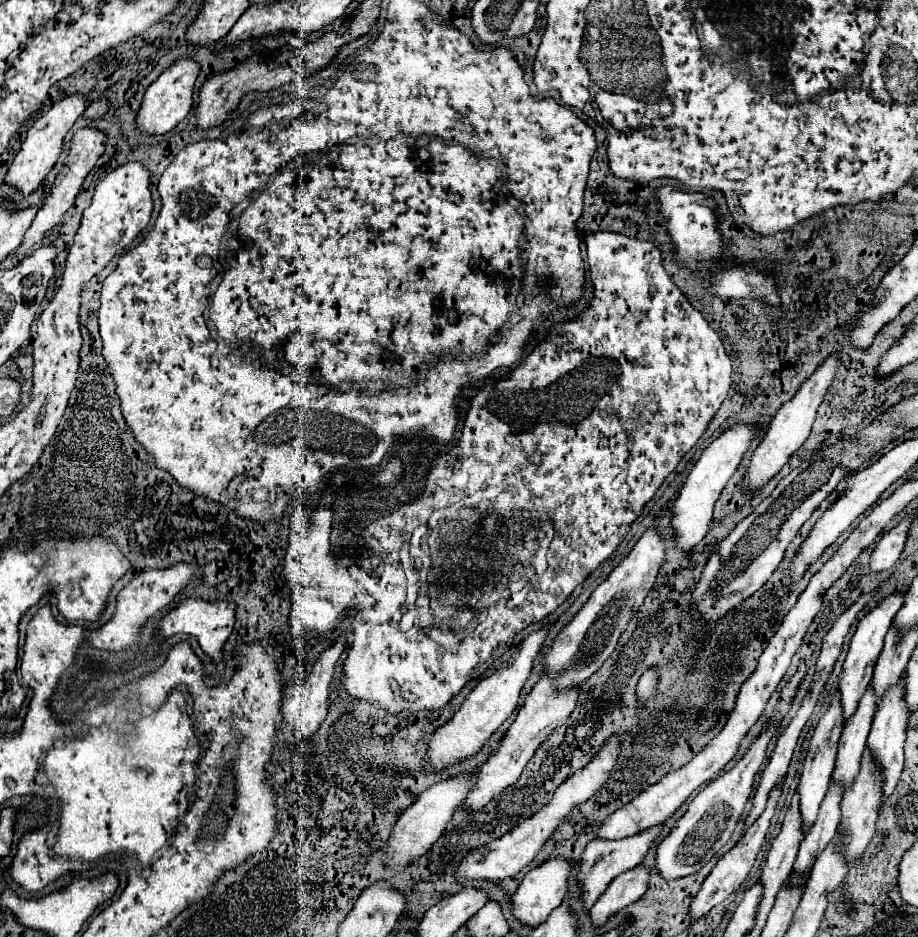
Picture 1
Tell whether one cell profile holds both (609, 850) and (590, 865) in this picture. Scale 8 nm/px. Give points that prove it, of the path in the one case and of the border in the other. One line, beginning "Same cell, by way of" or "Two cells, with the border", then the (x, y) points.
Same cell, by way of (589, 863)

